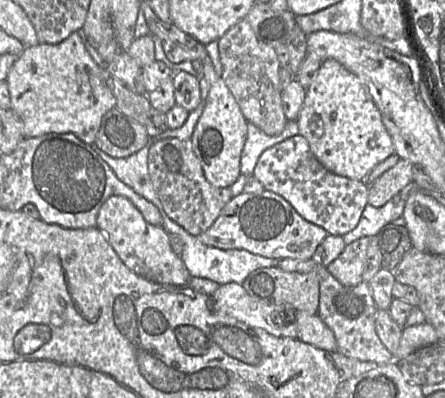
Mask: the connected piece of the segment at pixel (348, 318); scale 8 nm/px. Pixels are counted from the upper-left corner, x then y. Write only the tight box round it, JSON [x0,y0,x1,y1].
[277,258,395,364]

